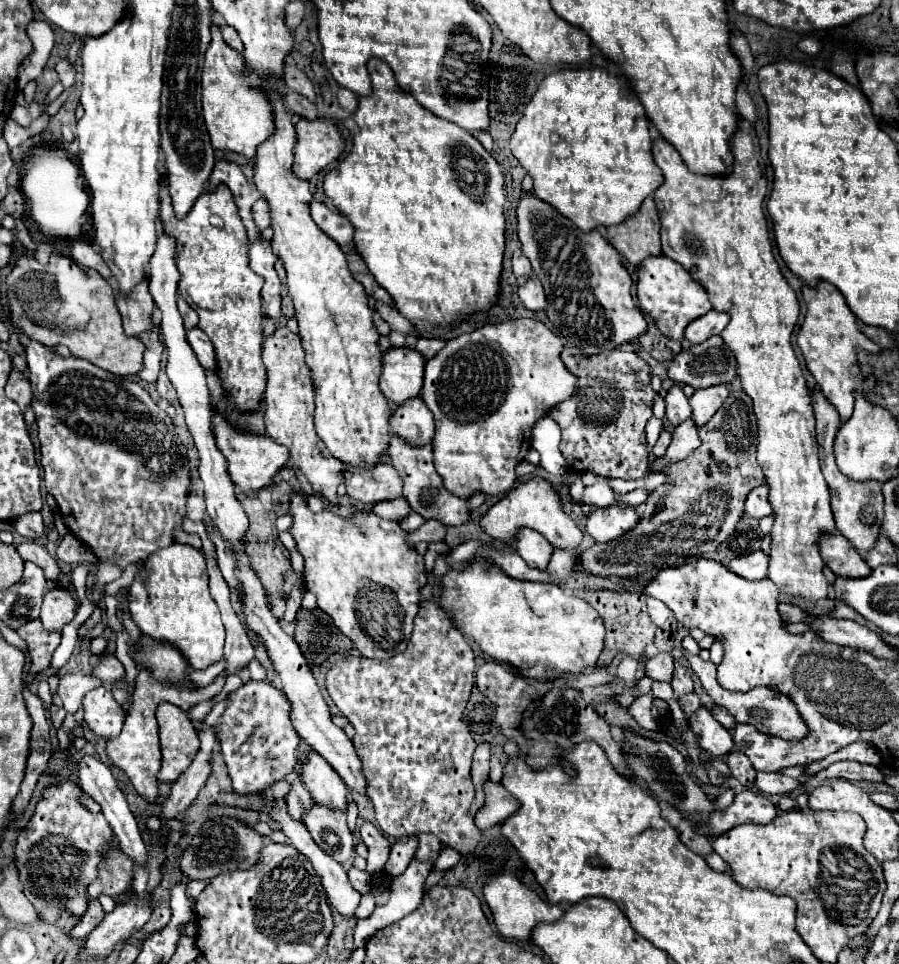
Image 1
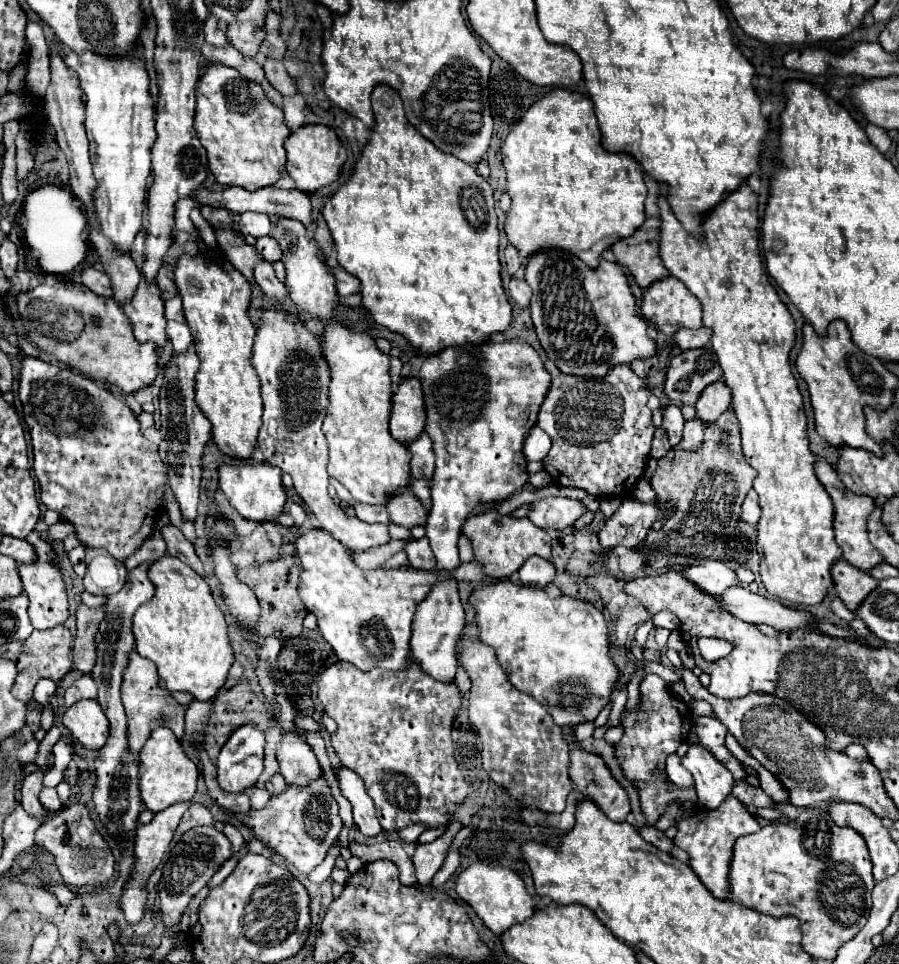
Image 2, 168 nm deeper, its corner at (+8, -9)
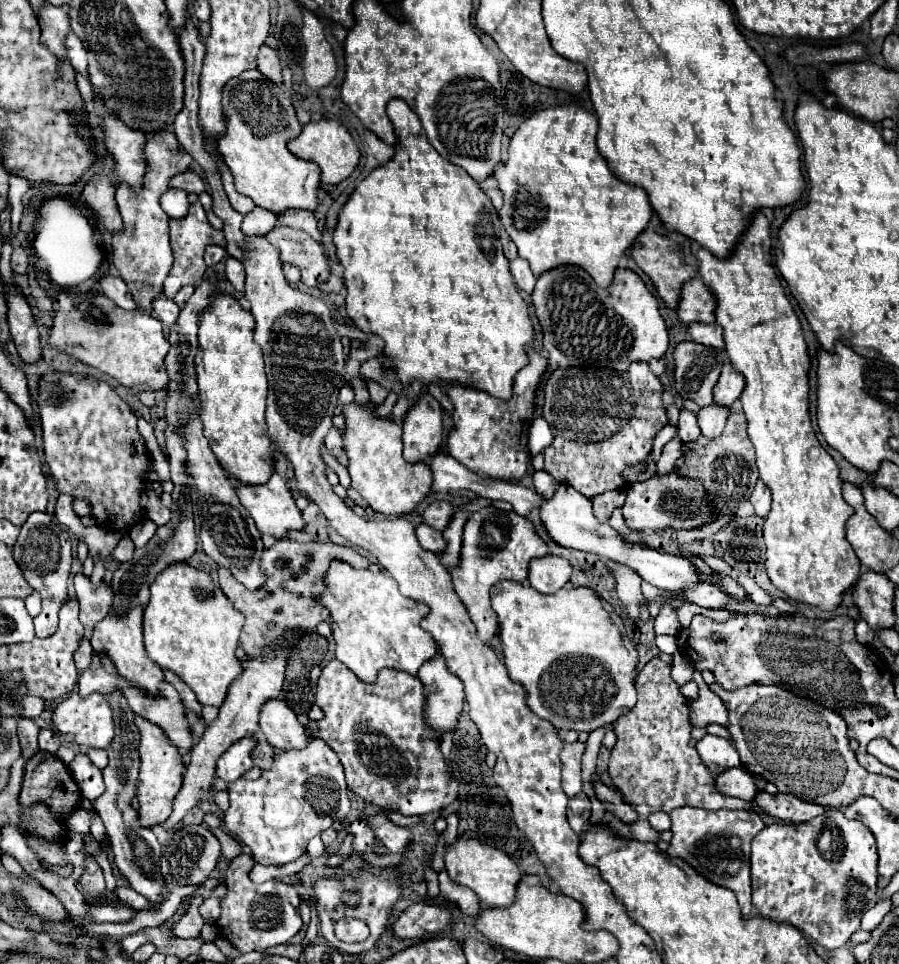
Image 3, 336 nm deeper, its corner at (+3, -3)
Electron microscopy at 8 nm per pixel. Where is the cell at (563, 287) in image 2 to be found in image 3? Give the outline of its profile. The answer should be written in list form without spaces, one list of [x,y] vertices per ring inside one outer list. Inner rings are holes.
[[[563,265],[559,269],[545,271],[537,279],[531,299],[543,327],[543,347],[549,351],[549,369],[539,383],[535,397],[535,417],[541,415],[545,397],[543,385],[555,369],[601,365],[625,371],[633,361],[661,359],[667,353],[669,335],[659,313],[659,301],[631,269],[617,269],[613,283],[607,289],[601,289],[581,267]]]

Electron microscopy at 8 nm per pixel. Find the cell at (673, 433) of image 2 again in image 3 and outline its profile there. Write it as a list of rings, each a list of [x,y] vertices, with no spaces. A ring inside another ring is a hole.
[[[683,409],[681,415],[679,415],[679,427],[677,427],[677,435],[689,443],[689,441],[697,441],[699,435],[701,435],[701,429],[697,425],[697,415]]]

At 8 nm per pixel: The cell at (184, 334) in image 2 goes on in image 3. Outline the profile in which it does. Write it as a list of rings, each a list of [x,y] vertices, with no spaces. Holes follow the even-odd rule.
[[[159,293],[159,297],[155,297],[151,301],[151,307],[153,307],[153,317],[157,317],[163,325],[171,327],[175,321],[177,321],[177,315],[179,315],[179,307],[173,299],[169,299],[165,293]]]

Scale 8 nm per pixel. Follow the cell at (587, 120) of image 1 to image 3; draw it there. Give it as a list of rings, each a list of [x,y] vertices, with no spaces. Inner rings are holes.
[[[577,105],[549,107],[537,111],[519,125],[509,143],[509,159],[505,169],[495,175],[503,193],[503,207],[499,219],[517,245],[519,257],[527,259],[535,277],[559,265],[579,265],[599,287],[613,281],[621,255],[635,243],[637,235],[647,227],[653,209],[649,197],[641,187],[625,185],[611,175],[607,161],[599,155],[595,145],[597,117]]]

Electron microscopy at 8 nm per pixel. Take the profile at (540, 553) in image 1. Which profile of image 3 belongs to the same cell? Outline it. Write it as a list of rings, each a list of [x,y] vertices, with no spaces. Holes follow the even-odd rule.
[[[555,555],[533,559],[529,567],[531,585],[501,581],[491,589],[491,605],[499,615],[499,639],[503,645],[509,677],[527,689],[527,705],[531,705],[531,711],[535,711],[535,715],[543,717],[545,721],[551,721],[551,725],[557,729],[591,733],[599,727],[615,723],[623,713],[635,707],[637,691],[633,673],[637,669],[639,655],[611,605],[597,597],[595,591],[587,587],[561,589],[569,583],[569,577],[571,563],[567,559]]]

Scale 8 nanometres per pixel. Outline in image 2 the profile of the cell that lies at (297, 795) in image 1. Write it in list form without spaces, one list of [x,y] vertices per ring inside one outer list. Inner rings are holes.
[[[276,773],[272,779],[266,781],[266,791],[268,791],[270,795],[278,795],[278,793],[282,793],[284,789],[286,789],[286,781],[282,779],[280,773]]]

